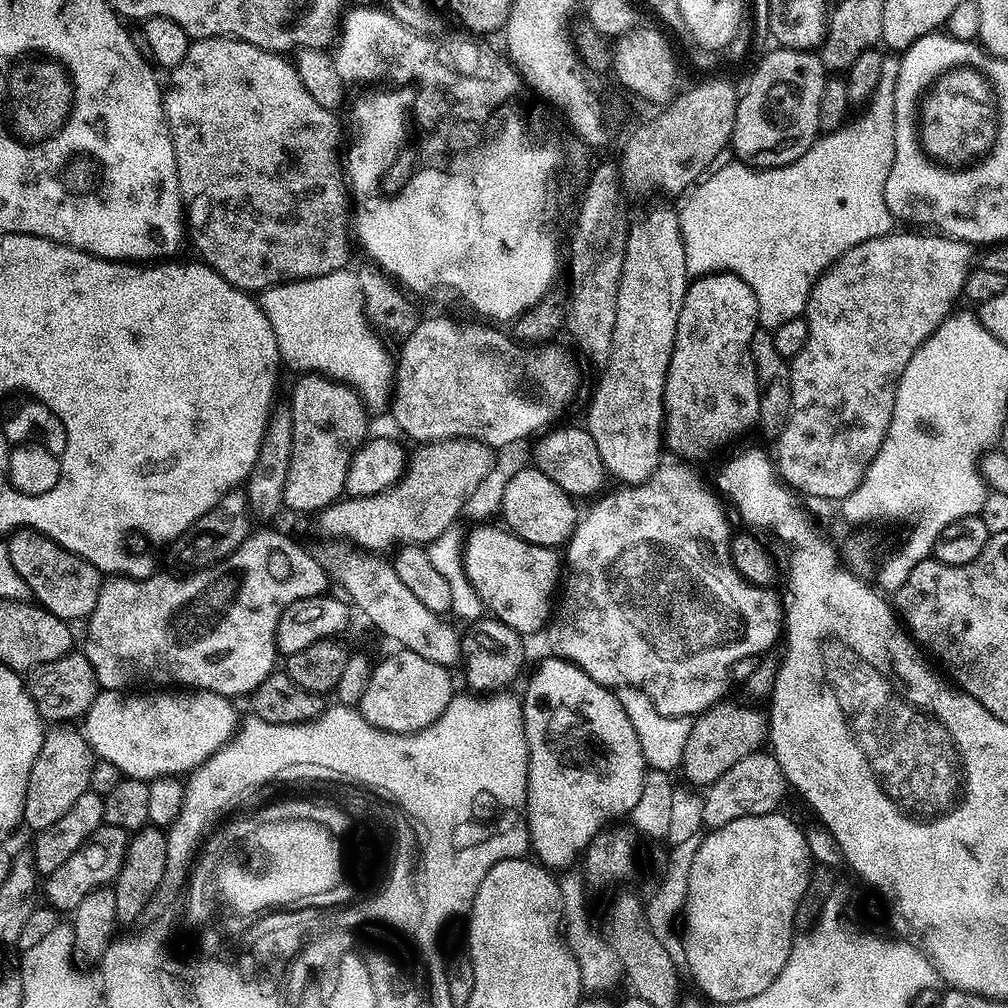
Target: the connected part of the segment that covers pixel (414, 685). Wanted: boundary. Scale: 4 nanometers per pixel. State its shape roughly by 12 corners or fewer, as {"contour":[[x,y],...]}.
{"contour":[[396,650],[373,667],[358,710],[417,732],[454,695],[447,667]]}

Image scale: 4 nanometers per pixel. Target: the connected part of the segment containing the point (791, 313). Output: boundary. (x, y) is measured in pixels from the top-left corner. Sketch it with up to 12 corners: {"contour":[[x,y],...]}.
{"contour":[[899,59],[861,116],[781,168],[721,163],[678,212],[771,330],[893,231]]}

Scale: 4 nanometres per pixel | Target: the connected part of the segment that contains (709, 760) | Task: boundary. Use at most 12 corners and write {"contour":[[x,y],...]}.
{"contour":[[729,702],[692,721],[679,771],[707,789],[765,743],[759,707]]}

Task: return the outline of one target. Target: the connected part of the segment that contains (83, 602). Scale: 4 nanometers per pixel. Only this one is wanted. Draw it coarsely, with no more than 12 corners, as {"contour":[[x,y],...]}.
{"contour":[[33,528],[7,537],[31,599],[69,622],[98,606],[102,573]]}

